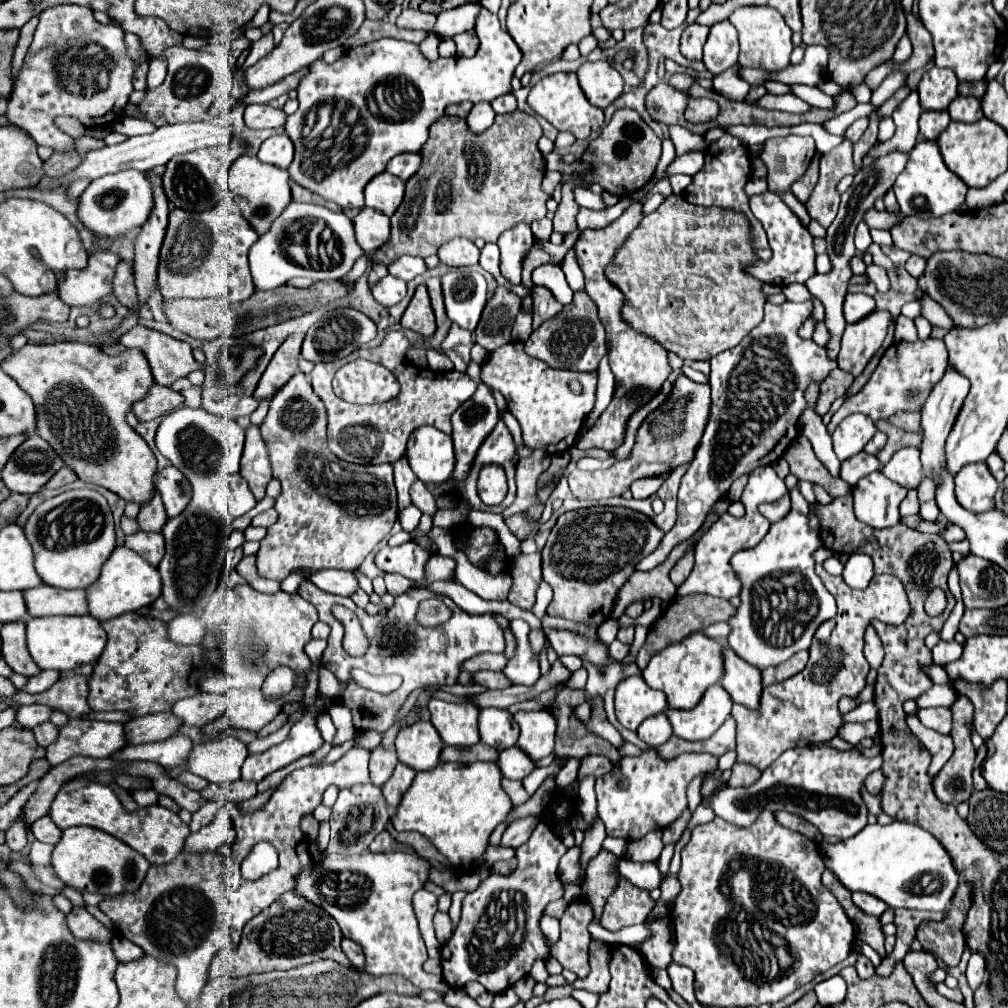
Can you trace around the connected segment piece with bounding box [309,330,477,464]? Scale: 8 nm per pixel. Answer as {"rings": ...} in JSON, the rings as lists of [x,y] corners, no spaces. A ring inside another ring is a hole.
{"rings":[[[391,330],[385,334],[381,344],[377,348],[359,348],[351,352],[345,358],[335,358],[331,362],[319,362],[315,364],[313,372],[309,374],[311,386],[315,394],[323,400],[327,408],[327,440],[329,450],[353,464],[383,464],[383,462],[395,462],[405,456],[405,446],[411,436],[411,432],[419,426],[431,424],[445,434],[451,434],[451,414],[475,394],[477,386],[475,382],[457,370],[451,372],[435,372],[429,368],[417,368],[405,358],[405,344],[409,344],[403,330]],[[365,358],[371,362],[381,362],[385,368],[389,368],[395,378],[401,384],[401,394],[395,400],[387,400],[383,404],[351,404],[343,398],[333,394],[331,380],[335,376],[335,370],[341,368],[341,364],[349,360]]]}

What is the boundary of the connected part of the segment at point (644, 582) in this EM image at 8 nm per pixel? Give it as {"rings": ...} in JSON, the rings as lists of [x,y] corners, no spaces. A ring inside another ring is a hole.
{"rings":[[[699,532],[693,534],[687,542],[679,544],[671,552],[671,556],[659,568],[655,568],[651,572],[633,572],[631,578],[621,588],[621,592],[619,592],[617,600],[615,600],[615,608],[613,608],[611,616],[619,618],[623,614],[623,610],[625,610],[625,606],[629,602],[633,602],[633,600],[639,600],[639,598],[655,598],[657,596],[657,598],[661,598],[665,602],[673,600],[673,596],[675,596],[675,584],[669,580],[669,570],[685,554],[687,546],[691,542],[695,542],[695,540],[699,540]]]}

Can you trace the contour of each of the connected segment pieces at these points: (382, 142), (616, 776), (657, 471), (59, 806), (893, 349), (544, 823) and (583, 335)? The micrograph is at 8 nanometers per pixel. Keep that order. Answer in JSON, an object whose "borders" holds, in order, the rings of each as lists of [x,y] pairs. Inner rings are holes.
{"borders":[[[[481,6],[479,20],[475,20],[475,33],[480,44],[473,58],[453,56],[437,58],[431,62],[419,52],[417,44],[395,38],[381,38],[371,44],[351,48],[335,64],[327,64],[323,60],[311,64],[309,74],[297,86],[299,110],[287,116],[285,124],[285,130],[295,144],[295,158],[287,168],[289,178],[293,178],[299,186],[323,196],[325,200],[339,204],[341,208],[363,208],[363,188],[367,182],[373,176],[385,172],[385,166],[393,156],[403,152],[419,152],[427,142],[431,124],[443,116],[447,106],[461,102],[491,102],[497,96],[511,92],[511,76],[521,62],[521,50],[517,48],[515,40],[501,28],[497,14],[491,14],[485,6]],[[333,100],[345,104],[341,122],[329,122],[329,126],[323,130],[319,120],[307,120],[311,110],[317,110],[317,106],[331,106]]],[[[647,748],[641,756],[621,758],[619,764],[613,766],[613,770],[607,776],[597,778],[595,792],[597,792],[597,814],[605,824],[607,836],[617,836],[625,840],[639,840],[651,830],[661,830],[673,820],[679,818],[679,814],[687,808],[687,786],[695,776],[707,774],[717,768],[719,758],[711,754],[681,754],[673,760],[663,760],[655,748]]],[[[681,374],[677,378],[677,382],[673,384],[669,398],[655,412],[651,412],[639,426],[637,436],[635,436],[635,446],[627,460],[615,462],[607,470],[595,470],[595,472],[575,470],[569,474],[569,486],[571,486],[573,496],[577,496],[581,500],[621,496],[623,492],[629,490],[629,486],[635,480],[667,476],[675,468],[689,464],[693,460],[699,440],[705,432],[709,414],[711,414],[711,386],[697,384],[691,378],[687,378],[685,374]]],[[[75,780],[73,784],[67,784],[61,788],[51,803],[49,816],[61,830],[71,826],[93,826],[99,828],[125,844],[129,844],[133,850],[143,854],[151,864],[165,864],[171,862],[183,848],[185,838],[191,834],[189,826],[169,808],[163,808],[159,804],[151,804],[145,808],[139,808],[135,812],[127,812],[117,798],[117,794],[103,784],[93,784],[85,780]]],[[[927,338],[927,340],[917,340],[917,342],[893,342],[883,358],[879,360],[877,368],[873,370],[869,382],[853,396],[845,400],[845,404],[831,416],[831,422],[827,424],[827,432],[835,430],[837,424],[847,418],[849,414],[863,412],[871,420],[879,418],[889,418],[891,414],[899,410],[917,410],[923,406],[925,398],[929,396],[931,388],[943,378],[947,368],[947,348],[943,340]]],[[[557,790],[553,794],[553,800],[549,804],[549,818],[541,820],[531,838],[517,848],[517,868],[509,876],[501,874],[491,874],[487,880],[479,884],[477,890],[469,892],[463,900],[463,912],[461,912],[461,922],[455,928],[453,936],[449,942],[441,946],[441,966],[443,966],[443,976],[447,978],[451,988],[463,988],[469,980],[481,982],[487,992],[491,994],[501,994],[509,990],[517,980],[525,978],[535,964],[535,960],[549,958],[549,944],[545,934],[539,928],[539,920],[543,916],[543,910],[549,902],[563,898],[563,884],[559,882],[557,876],[557,864],[559,858],[567,852],[565,844],[559,840],[559,834],[555,832],[555,824],[559,820],[567,820],[571,812],[571,800],[563,792]]],[[[575,292],[573,302],[563,308],[539,330],[533,330],[529,340],[525,342],[525,352],[533,358],[543,360],[551,368],[563,368],[573,372],[595,372],[599,368],[601,358],[607,354],[605,348],[605,328],[597,316],[595,302],[587,296],[587,292]]]]}

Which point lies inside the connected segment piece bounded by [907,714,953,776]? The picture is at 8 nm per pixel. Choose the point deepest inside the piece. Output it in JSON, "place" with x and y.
{"place":[940,745]}

